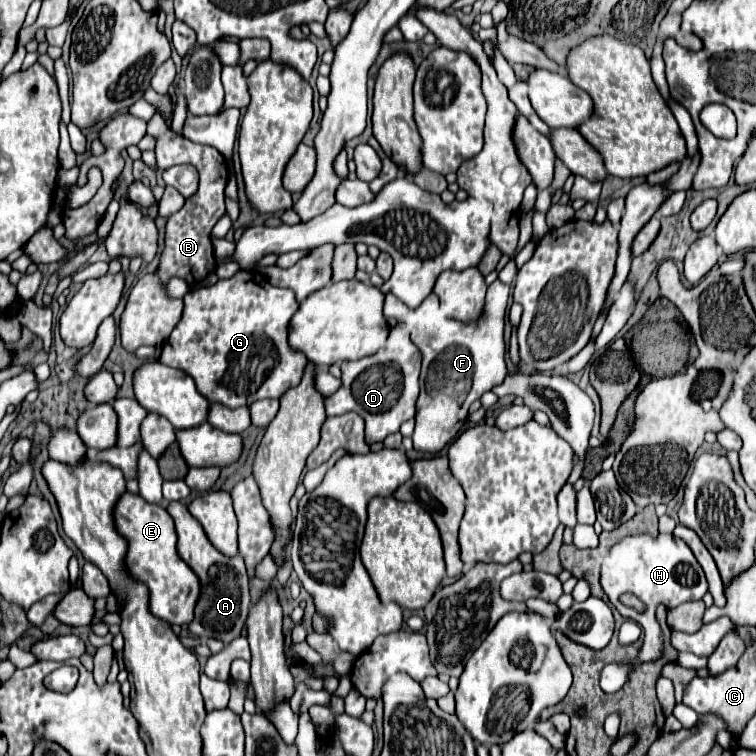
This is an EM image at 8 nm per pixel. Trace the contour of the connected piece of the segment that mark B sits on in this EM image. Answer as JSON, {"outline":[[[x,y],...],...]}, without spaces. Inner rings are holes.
{"outline":[[[157,114],[149,124],[147,124],[147,134],[155,136],[157,146],[155,146],[155,158],[157,166],[175,166],[175,164],[193,164],[199,172],[199,190],[185,200],[185,206],[173,214],[167,222],[167,234],[165,234],[165,252],[161,256],[159,264],[159,278],[163,282],[169,282],[171,276],[183,278],[189,286],[195,286],[197,280],[211,268],[215,266],[215,256],[213,256],[213,246],[211,246],[211,230],[215,222],[225,214],[225,198],[223,190],[227,184],[227,164],[223,154],[219,154],[215,148],[209,146],[199,146],[167,128],[165,120]]]}

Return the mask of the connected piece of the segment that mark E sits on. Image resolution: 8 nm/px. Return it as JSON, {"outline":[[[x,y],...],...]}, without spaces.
{"outline":[[[123,492],[113,516],[117,532],[127,540],[125,568],[149,588],[149,612],[169,624],[189,624],[199,598],[199,578],[177,554],[177,534],[169,512],[159,504],[145,502],[139,494]]]}

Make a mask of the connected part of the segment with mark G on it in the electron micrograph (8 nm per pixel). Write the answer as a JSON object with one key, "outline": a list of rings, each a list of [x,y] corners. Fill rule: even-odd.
{"outline":[[[239,270],[229,280],[219,280],[209,288],[189,290],[183,300],[183,316],[163,344],[163,354],[159,360],[191,376],[199,394],[209,402],[219,402],[229,408],[251,406],[255,400],[281,398],[289,388],[299,384],[307,358],[287,346],[287,326],[299,308],[291,290],[269,284],[269,280],[257,270]]]}

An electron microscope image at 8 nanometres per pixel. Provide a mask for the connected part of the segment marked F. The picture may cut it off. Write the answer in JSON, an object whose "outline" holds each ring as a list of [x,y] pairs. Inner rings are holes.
{"outline":[[[511,259],[498,273],[499,280],[495,280],[487,288],[487,296],[485,296],[487,304],[479,320],[475,320],[475,324],[463,324],[459,320],[441,316],[437,310],[435,294],[429,294],[421,302],[421,306],[413,310],[407,308],[395,296],[385,294],[383,316],[407,324],[411,328],[411,340],[423,356],[421,376],[419,376],[421,394],[417,398],[415,432],[413,432],[415,450],[431,452],[431,454],[437,454],[439,450],[443,450],[451,440],[455,440],[455,436],[463,428],[469,406],[471,406],[471,412],[481,408],[481,402],[477,398],[481,398],[495,384],[501,384],[503,378],[507,376],[503,320],[505,320],[507,298],[509,298],[507,284],[513,283],[517,272],[515,261]]]}

